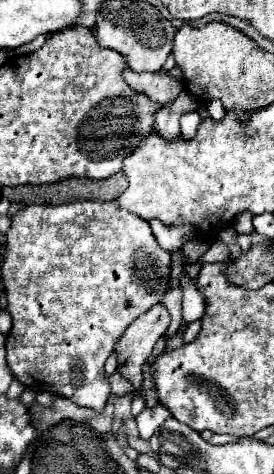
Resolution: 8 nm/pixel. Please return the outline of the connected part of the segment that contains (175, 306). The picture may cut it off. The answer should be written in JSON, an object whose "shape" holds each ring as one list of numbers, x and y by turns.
{"shape":[[180,285,172,287,172,289,168,291,168,295,164,295,162,305,168,309,168,313,170,313,170,317,172,317,172,323,170,323,168,331,166,331,166,339,170,339,170,337,176,335,176,331,178,331,180,325,182,325,182,291,180,291]]}

